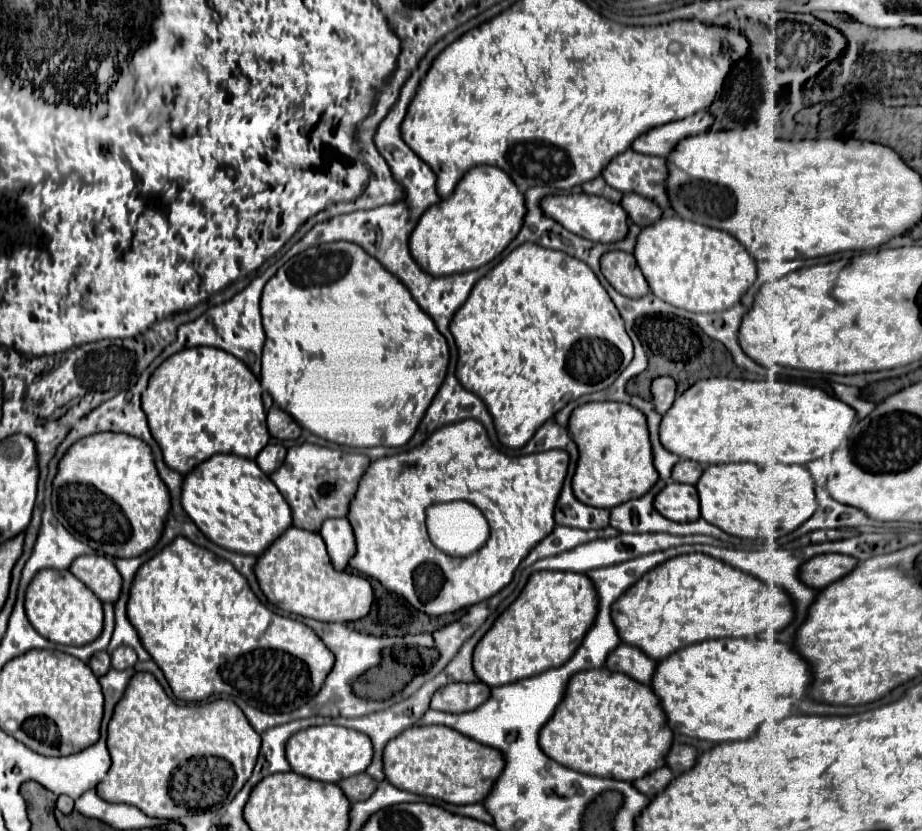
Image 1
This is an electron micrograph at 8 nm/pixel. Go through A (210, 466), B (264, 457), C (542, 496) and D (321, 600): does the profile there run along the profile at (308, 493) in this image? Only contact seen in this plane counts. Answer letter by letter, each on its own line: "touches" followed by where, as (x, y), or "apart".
A: touches (284, 498)
B: touches (280, 464)
C: touches (357, 489)
D: touches (305, 529)

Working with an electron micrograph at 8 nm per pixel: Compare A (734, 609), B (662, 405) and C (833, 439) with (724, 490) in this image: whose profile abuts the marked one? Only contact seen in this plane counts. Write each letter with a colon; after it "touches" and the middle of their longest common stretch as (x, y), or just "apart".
A: apart
B: apart
C: touches (729, 461)

